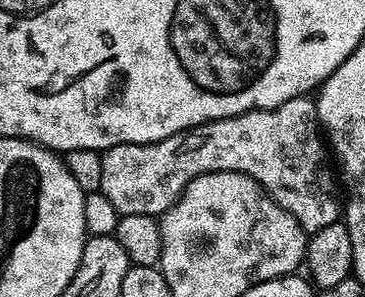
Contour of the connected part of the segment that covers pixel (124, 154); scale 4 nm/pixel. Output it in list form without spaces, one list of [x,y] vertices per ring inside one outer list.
[[[309,96],[297,97],[288,103],[280,103],[275,109],[250,109],[235,117],[205,121],[194,129],[173,133],[163,141],[143,145],[114,145],[102,153],[104,171],[100,178],[100,191],[120,215],[127,213],[153,217],[172,208],[174,200],[184,191],[184,187],[200,175],[220,171],[243,173],[259,181],[262,188],[270,194],[270,198],[280,203],[280,207],[287,209],[291,217],[298,220],[300,227],[305,229],[307,234],[311,234],[320,227],[328,227],[340,217],[340,201],[338,205],[334,198],[334,177],[326,166],[326,153],[328,157],[328,149],[320,132],[317,104]]]

